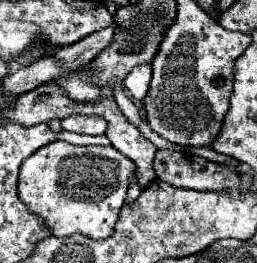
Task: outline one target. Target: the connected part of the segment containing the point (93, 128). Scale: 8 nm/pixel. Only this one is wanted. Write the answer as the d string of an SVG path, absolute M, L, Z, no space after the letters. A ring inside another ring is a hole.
M70 115L62 119L62 129L86 135L104 135L108 121L102 115Z

